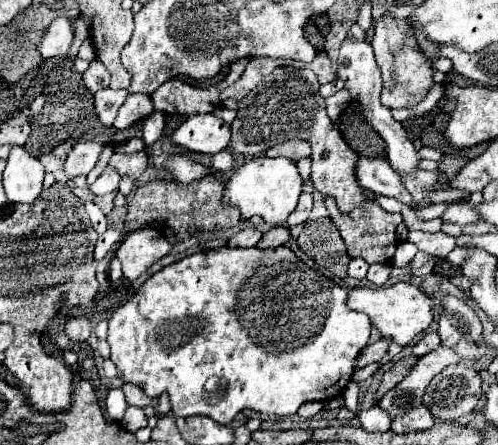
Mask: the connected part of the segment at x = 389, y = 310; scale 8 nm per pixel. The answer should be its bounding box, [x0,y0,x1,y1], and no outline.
[346,283,432,347]

